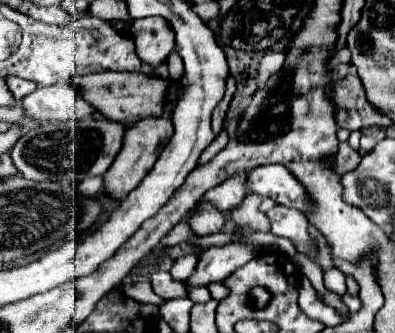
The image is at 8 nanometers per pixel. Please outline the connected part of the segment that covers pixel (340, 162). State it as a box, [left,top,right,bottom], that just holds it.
[333,142,361,176]

